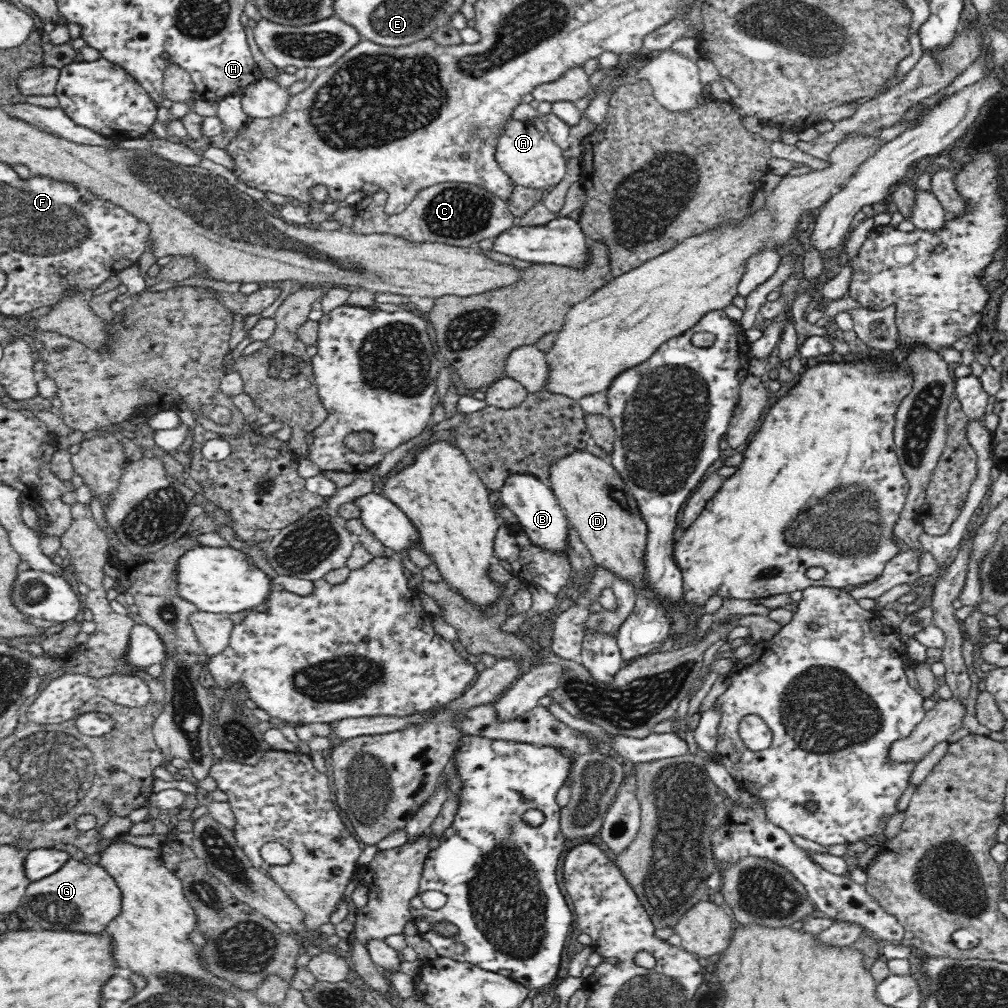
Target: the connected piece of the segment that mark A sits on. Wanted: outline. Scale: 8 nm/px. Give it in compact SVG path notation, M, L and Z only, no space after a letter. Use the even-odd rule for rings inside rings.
M510 120L495 147L494 159L515 186L548 191L564 179L566 162L563 150L554 142L553 136L538 124L528 120Z

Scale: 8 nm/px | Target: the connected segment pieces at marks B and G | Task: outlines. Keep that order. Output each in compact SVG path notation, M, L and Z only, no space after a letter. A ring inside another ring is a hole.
M512 472L508 478L504 478L502 488L498 490L502 503L518 517L519 525L525 536L536 546L566 552L568 548L568 521L554 496L552 489L546 486L537 476L527 472Z
M68 858L66 864L54 874L40 878L36 882L30 882L21 900L21 908L24 908L26 921L31 921L46 930L76 930L76 932L102 932L106 924L120 914L121 904L122 891L102 865L83 864L82 861L72 858Z

